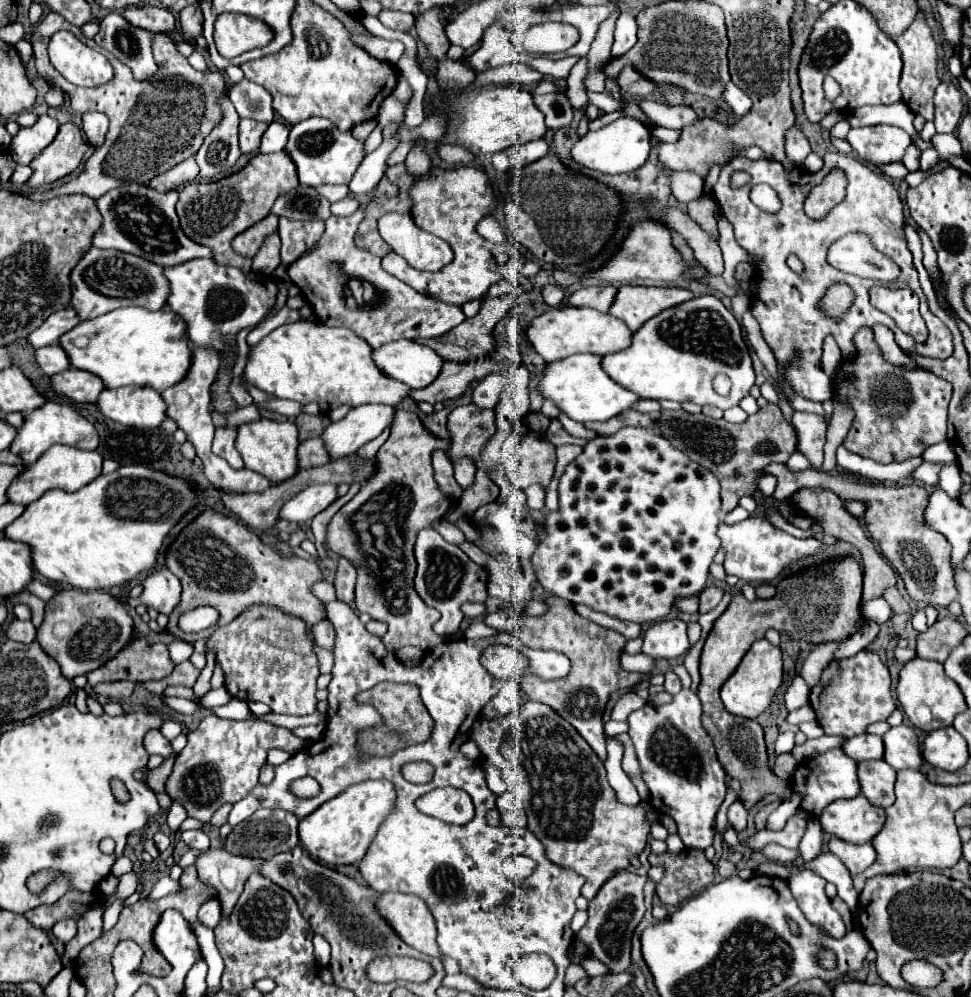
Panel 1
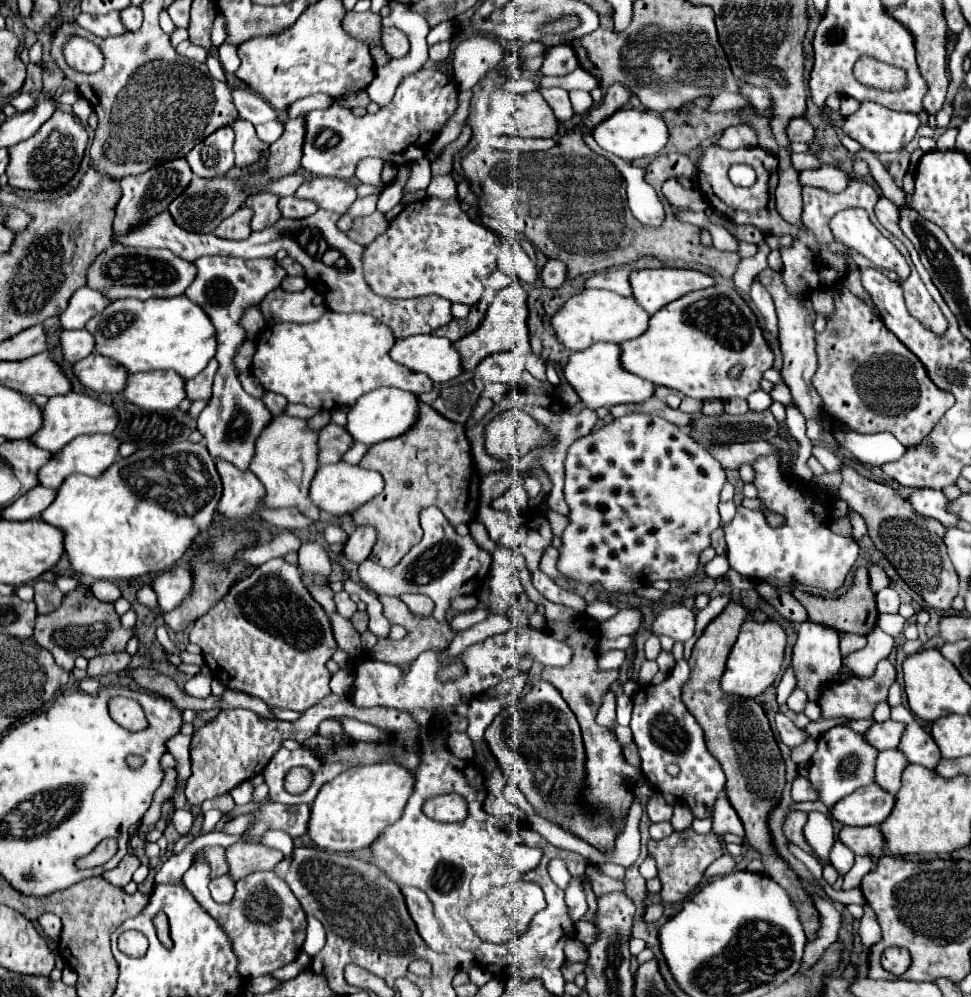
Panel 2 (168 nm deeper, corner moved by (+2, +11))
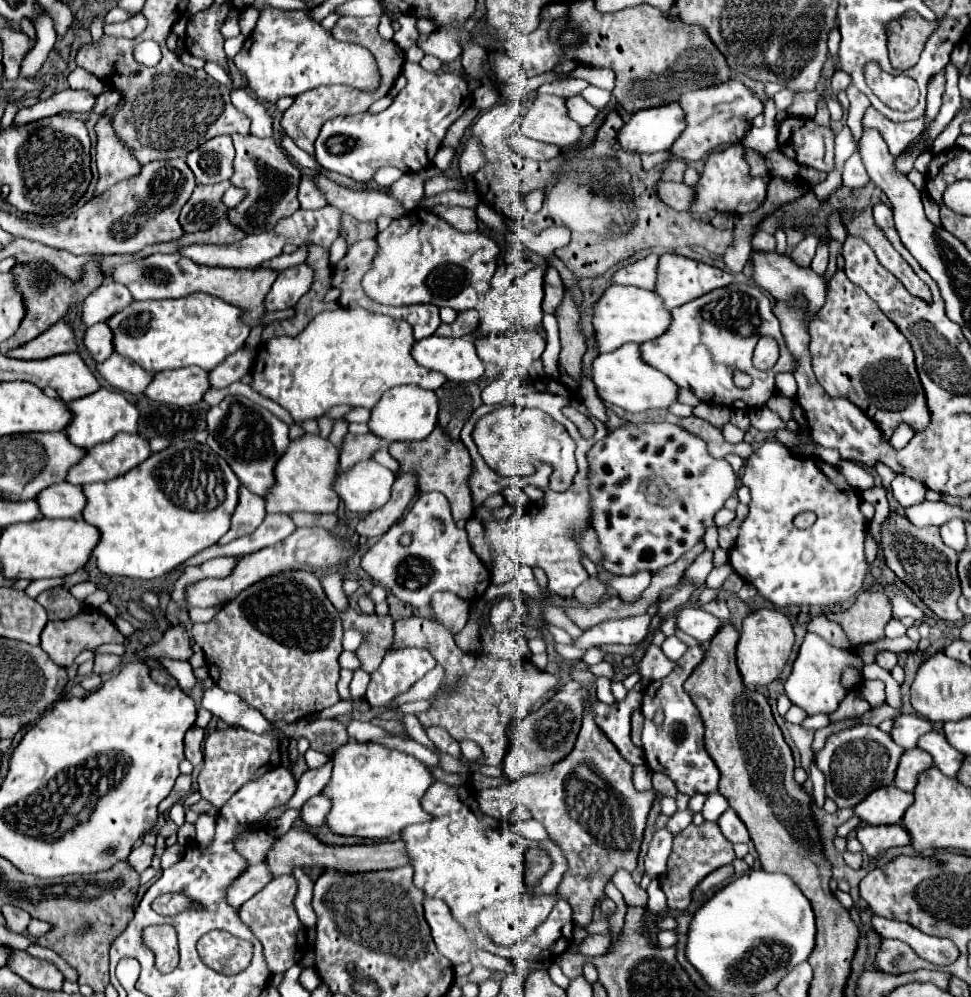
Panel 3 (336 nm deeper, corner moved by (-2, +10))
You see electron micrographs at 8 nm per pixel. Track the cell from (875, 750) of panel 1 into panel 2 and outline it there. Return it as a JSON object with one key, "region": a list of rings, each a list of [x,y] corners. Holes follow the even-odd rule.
{"region":[[[883,721],[883,723],[875,723],[867,733],[865,739],[879,751],[885,749],[897,749],[899,741],[901,741],[901,733],[905,731],[905,725],[901,725],[899,721]]]}

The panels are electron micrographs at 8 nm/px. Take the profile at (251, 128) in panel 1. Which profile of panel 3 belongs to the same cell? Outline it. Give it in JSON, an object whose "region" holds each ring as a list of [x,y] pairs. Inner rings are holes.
{"region":[[[233,134],[231,138],[237,150],[235,174],[231,176],[231,184],[245,188],[249,194],[241,204],[237,204],[227,212],[227,218],[247,234],[271,230],[277,224],[277,220],[291,216],[299,208],[297,188],[299,188],[301,172],[297,166],[289,162],[285,152],[273,138],[257,138],[251,134],[247,136]]]}

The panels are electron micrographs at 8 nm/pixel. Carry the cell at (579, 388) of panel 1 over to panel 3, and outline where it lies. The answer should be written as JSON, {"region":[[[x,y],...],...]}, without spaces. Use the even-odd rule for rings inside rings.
{"region":[[[627,342],[625,346],[599,354],[591,364],[591,380],[597,388],[597,394],[603,402],[615,404],[629,412],[643,412],[651,408],[667,408],[677,400],[677,386],[659,370],[653,370],[641,360],[639,344]]]}

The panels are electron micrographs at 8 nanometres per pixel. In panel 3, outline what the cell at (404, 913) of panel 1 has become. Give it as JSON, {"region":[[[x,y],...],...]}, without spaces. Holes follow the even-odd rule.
{"region":[[[425,896],[423,910],[425,910],[425,920],[431,928],[431,936],[435,940],[437,950],[445,958],[449,958],[453,964],[467,962],[473,944],[467,932],[463,930],[463,926],[453,920],[449,908],[441,900]]]}

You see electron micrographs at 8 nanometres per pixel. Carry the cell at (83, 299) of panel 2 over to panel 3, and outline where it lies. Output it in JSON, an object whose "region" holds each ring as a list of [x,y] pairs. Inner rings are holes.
{"region":[[[103,282],[95,292],[91,292],[81,310],[81,320],[85,326],[93,326],[97,322],[107,322],[113,314],[121,312],[131,302],[131,294],[125,286],[115,282]]]}

